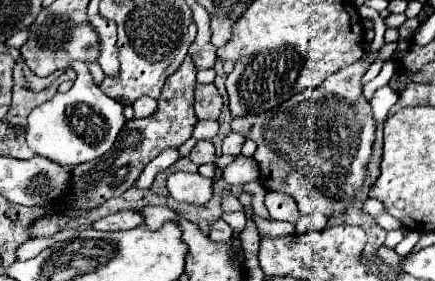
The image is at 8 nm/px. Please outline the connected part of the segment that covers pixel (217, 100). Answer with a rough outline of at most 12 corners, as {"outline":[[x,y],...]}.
{"outline":[[215,84],[195,86],[195,114],[217,120],[223,100]]}

